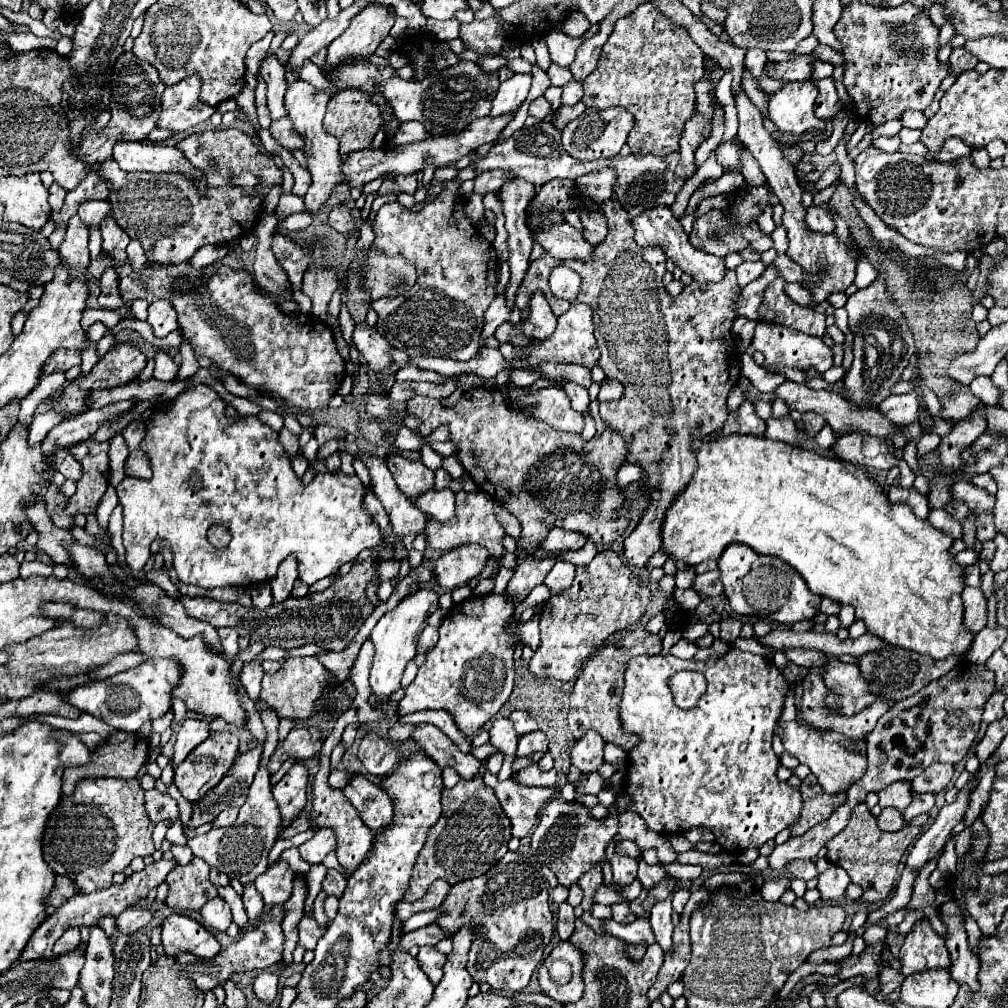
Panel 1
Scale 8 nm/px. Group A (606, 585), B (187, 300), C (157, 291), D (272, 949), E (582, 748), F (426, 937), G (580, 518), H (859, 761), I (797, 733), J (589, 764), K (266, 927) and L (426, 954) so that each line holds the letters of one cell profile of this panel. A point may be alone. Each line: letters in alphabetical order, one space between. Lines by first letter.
A
B C
D K
E J
F
G
H I
L

